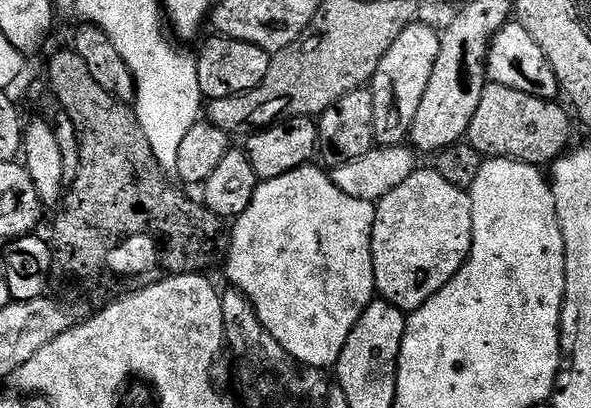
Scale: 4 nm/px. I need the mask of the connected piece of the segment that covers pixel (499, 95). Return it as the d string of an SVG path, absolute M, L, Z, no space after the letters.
M488 83L487 89L481 94L481 103L477 106L477 111L473 113L473 122L469 122L466 143L471 144L473 150L477 150L485 158L504 156L507 160L520 160L536 166L550 165L563 155L565 149L572 143L571 135L575 132L574 126L571 125L572 113L564 108L559 102L542 100L533 94L521 94L521 90L513 90L509 86Z

